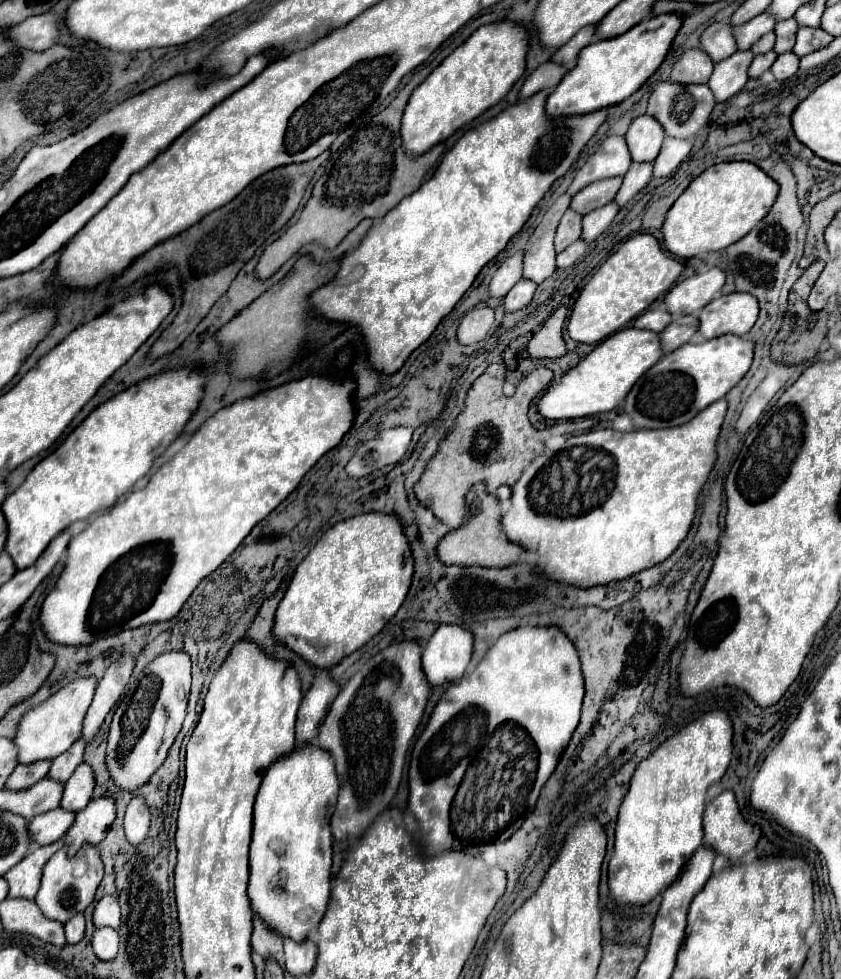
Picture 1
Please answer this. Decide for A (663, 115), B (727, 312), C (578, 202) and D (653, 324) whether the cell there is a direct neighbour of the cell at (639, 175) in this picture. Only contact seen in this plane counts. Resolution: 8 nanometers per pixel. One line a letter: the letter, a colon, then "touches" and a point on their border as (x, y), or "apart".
A: apart
B: apart
C: touches (618, 188)
D: apart

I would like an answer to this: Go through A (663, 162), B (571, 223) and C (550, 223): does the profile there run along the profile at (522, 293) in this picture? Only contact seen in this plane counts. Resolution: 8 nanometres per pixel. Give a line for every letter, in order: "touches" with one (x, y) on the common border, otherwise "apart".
A: apart
B: apart
C: touches (529, 280)

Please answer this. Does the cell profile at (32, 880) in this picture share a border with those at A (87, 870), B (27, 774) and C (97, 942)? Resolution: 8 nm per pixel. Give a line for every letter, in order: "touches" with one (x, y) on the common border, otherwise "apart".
A: touches (41, 871)
B: apart
C: apart

